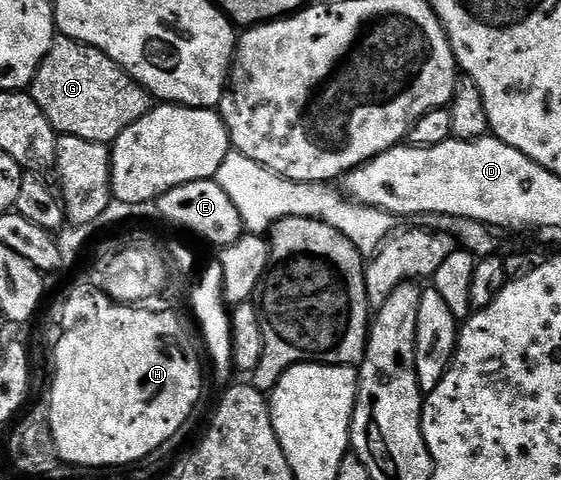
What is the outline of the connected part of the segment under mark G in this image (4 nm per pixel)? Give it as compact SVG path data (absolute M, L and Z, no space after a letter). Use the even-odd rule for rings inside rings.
M65 36L55 37L48 56L40 64L28 94L48 116L59 135L80 136L80 140L112 144L132 124L152 109L152 95L126 70L121 70L95 46Z

